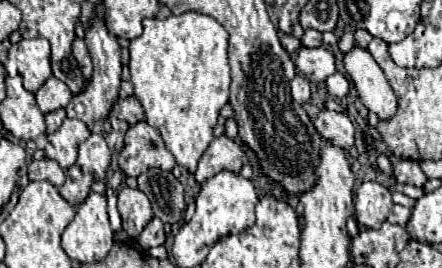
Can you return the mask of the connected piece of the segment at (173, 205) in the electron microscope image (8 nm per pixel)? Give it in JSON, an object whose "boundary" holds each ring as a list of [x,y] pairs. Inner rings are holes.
{"boundary":[[[150,168],[138,176],[138,188],[148,196],[152,202],[154,216],[168,224],[182,222],[184,204],[184,188],[174,178],[172,172]]]}

